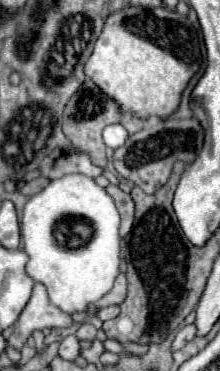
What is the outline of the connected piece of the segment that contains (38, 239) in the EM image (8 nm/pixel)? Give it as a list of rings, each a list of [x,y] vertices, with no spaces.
[[[68,174],[58,180],[52,180],[42,192],[34,194],[22,214],[20,232],[24,250],[30,256],[26,272],[48,288],[50,302],[56,304],[66,314],[84,312],[88,304],[98,302],[106,292],[110,292],[114,278],[118,276],[120,266],[120,236],[118,236],[120,216],[114,206],[114,200],[100,188],[92,178],[84,174]]]

